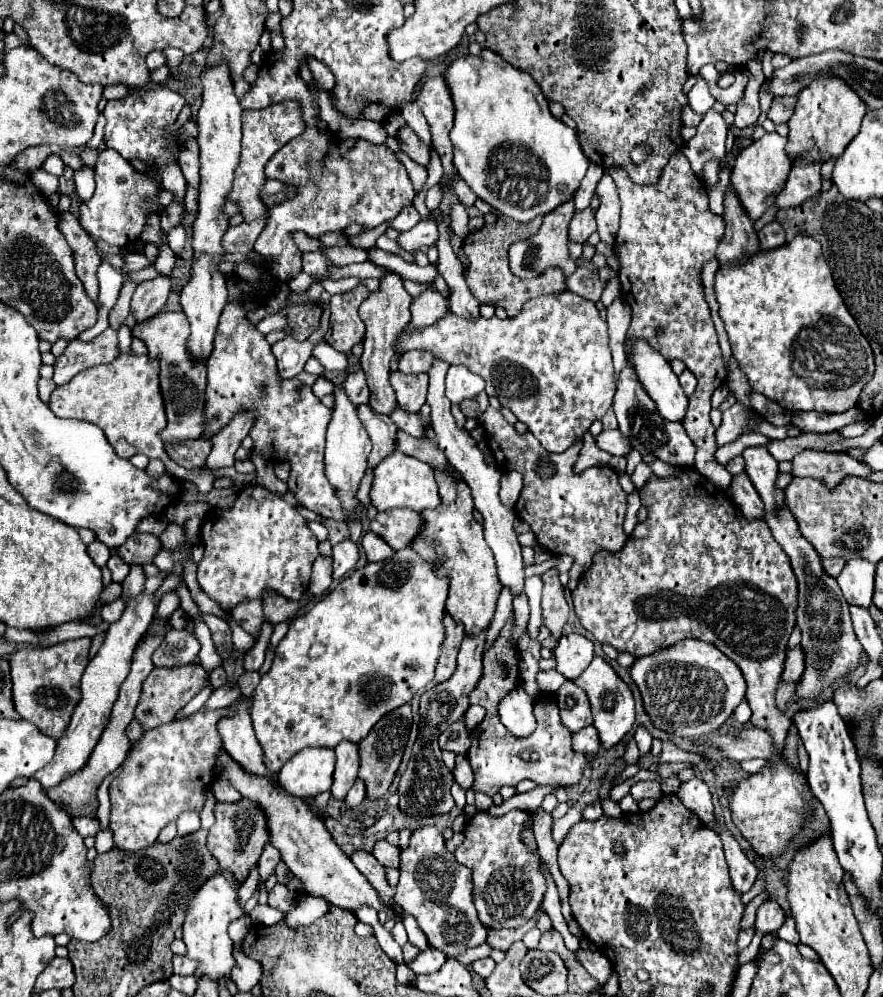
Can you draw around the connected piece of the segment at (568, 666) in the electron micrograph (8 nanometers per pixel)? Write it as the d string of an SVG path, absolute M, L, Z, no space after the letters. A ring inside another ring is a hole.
M578 633L562 635L554 651L554 657L556 669L568 679L576 679L594 657L594 643Z

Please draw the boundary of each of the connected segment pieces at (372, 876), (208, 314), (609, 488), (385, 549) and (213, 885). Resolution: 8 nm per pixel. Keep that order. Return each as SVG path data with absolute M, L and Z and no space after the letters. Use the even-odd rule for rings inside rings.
M356 849L352 855L350 855L352 863L366 875L366 879L370 879L370 883L378 889L378 893L386 899L386 903L394 903L394 889L386 883L386 877L384 877L384 867L372 857L372 853L368 851L362 851L362 849Z
M224 61L216 65L210 65L200 75L204 93L202 93L202 107L198 111L198 145L200 145L200 195L198 195L198 219L194 221L194 265L192 265L192 277L184 285L180 303L182 311L188 317L190 323L190 337L186 343L188 357L192 361L208 361L210 353L214 351L214 335L218 331L218 321L222 315L222 309L226 307L226 281L216 269L220 263L220 257L224 255L224 249L220 245L220 239L224 231L228 229L228 217L222 213L226 191L232 187L232 175L234 167L238 165L240 157L240 115L242 107L238 103L238 97L234 93L234 81L230 75L230 65Z
M488 407L480 425L488 433L488 445L500 469L516 469L524 477L524 489L518 499L518 517L526 521L538 537L538 543L554 555L570 555L574 565L570 579L580 579L584 571L592 567L598 551L620 551L628 541L622 531L626 493L618 485L618 473L610 467L590 467L582 473L574 473L574 463L582 449L582 439L564 453L548 453L532 433L520 435L500 411Z
M368 531L364 535L362 547L366 551L368 561L384 561L384 559L388 559L388 557L394 555L394 549L388 543L384 543L384 539L380 539L378 535L374 535L372 531Z
M222 875L208 879L200 887L198 895L190 903L190 911L188 911L186 921L184 921L184 943L188 947L186 957L198 961L198 969L194 973L194 977L198 981L204 977L208 977L210 981L218 981L234 969L236 961L232 955L232 939L226 933L228 923L240 915L249 915L258 904L258 899L259 892L255 892L243 908L238 907L236 905L236 891L226 883L226 879Z

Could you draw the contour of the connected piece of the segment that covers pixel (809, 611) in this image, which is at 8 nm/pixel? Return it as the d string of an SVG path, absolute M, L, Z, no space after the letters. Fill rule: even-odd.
M766 447L744 449L742 457L746 459L746 473L752 479L758 495L764 501L764 521L770 527L778 545L790 557L792 569L794 569L796 579L798 579L796 625L802 631L802 643L800 645L802 645L804 655L806 655L806 669L804 669L802 677L796 685L794 695L800 697L800 699L816 701L826 689L834 687L838 683L838 679L848 679L848 675L858 669L860 661L866 659L866 651L856 639L856 633L852 629L848 603L846 603L836 579L830 577L822 569L822 559L820 559L818 551L800 535L798 523L796 523L792 511L786 507L784 489L776 487L778 461L772 459L772 455L766 451Z

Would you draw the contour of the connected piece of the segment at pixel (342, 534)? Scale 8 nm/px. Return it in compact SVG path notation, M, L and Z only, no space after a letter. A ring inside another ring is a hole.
M322 517L322 525L330 531L328 541L330 541L332 545L336 545L336 543L348 539L348 535L350 535L350 533L348 533L348 525L346 525L344 521L334 521L334 519L326 519L326 517Z

